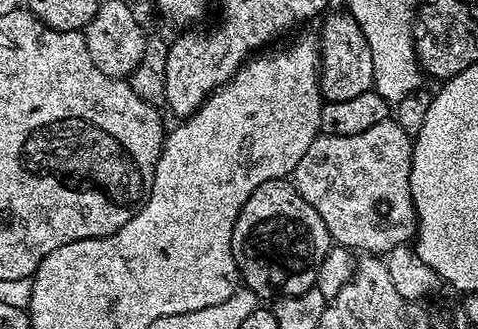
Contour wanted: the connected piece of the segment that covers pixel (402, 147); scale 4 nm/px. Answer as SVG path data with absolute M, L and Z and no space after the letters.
M390 118L363 130L363 134L350 136L318 135L307 146L307 154L299 158L293 168L291 179L296 184L299 194L315 206L315 214L323 218L330 237L340 247L350 250L358 248L361 254L385 254L400 244L414 239L417 234L417 207L413 205L411 194L411 166L413 165L414 141L396 122Z

